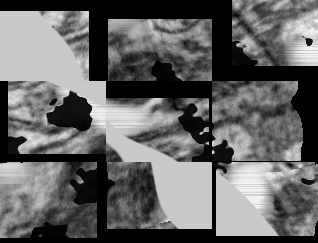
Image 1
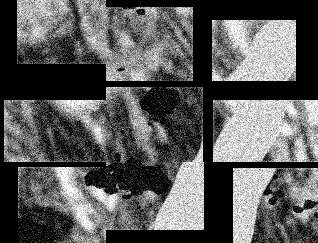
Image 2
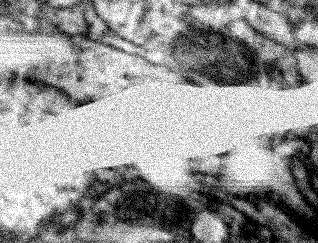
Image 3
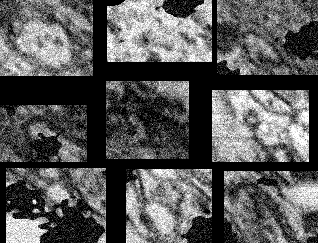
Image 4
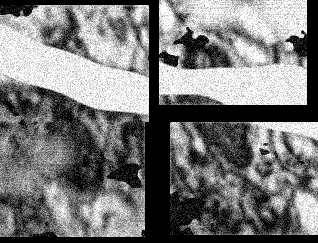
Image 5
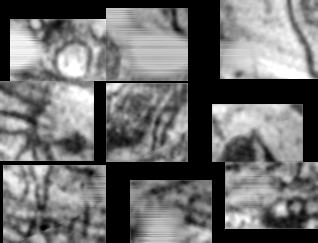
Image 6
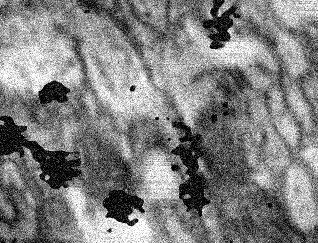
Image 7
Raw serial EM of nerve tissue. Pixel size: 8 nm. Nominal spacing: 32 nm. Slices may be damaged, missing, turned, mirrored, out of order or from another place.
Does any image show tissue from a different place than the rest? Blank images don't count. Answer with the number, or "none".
6

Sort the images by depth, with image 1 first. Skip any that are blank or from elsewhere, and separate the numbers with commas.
1, 4, 5, 2, 7, 3

